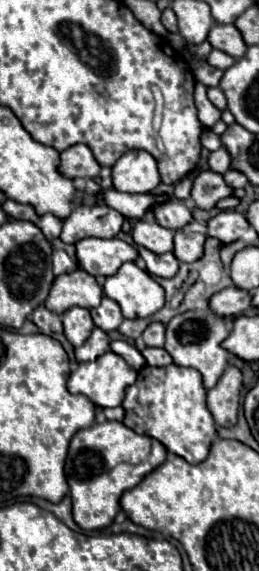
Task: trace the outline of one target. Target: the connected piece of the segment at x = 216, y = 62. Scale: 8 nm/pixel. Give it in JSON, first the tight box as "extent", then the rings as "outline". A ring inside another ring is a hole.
{"extent":[208,49,236,71],"outline":[[[212,49],[212,53],[208,55],[208,63],[214,65],[214,67],[218,67],[218,69],[222,69],[222,71],[228,69],[228,67],[232,67],[234,61],[236,61],[234,57],[230,57],[228,53],[224,53],[220,49]]]}

